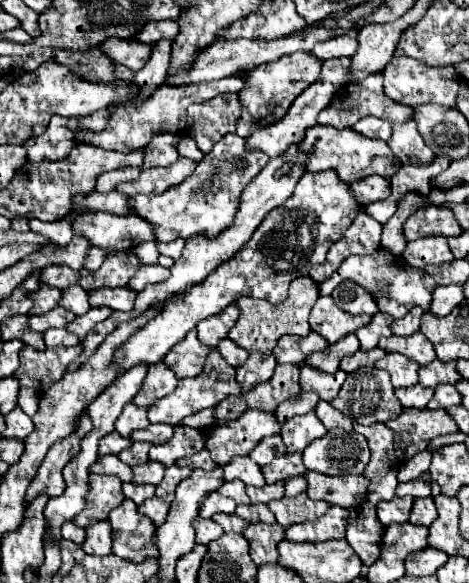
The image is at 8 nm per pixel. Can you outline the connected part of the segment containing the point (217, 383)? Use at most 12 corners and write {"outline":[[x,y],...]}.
{"outline":[[218,350],[202,374],[178,380],[172,394],[148,408],[152,424],[176,426],[242,392]]}

